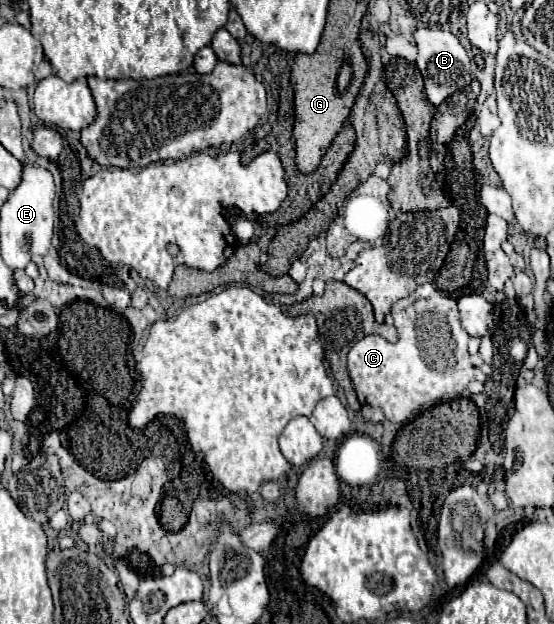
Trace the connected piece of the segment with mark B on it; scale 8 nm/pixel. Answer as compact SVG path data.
M419 28L415 32L419 56L417 66L421 70L423 82L425 82L425 94L433 106L439 106L445 98L455 94L457 90L463 90L471 84L471 58L467 50L461 46L461 42L447 30L441 28Z

